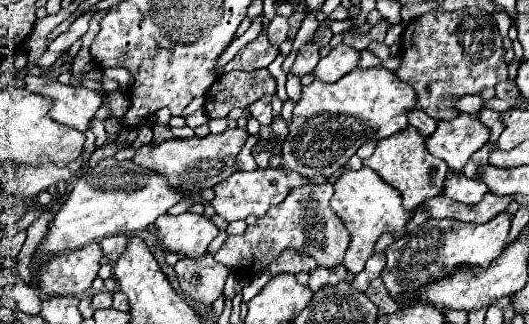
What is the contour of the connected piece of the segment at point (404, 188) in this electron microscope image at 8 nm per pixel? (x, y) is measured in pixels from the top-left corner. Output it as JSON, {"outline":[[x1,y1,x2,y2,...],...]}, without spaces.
{"outline":[[411,125,407,129,403,129,403,133,397,133,395,137,387,139,387,141,379,141,375,153,369,159,365,159,363,165,377,171,385,183,393,185,401,193,403,207,407,211,413,211,425,199,439,195,443,189,445,173,447,173,447,163,443,163,427,153,427,149,423,147,423,135]]}

